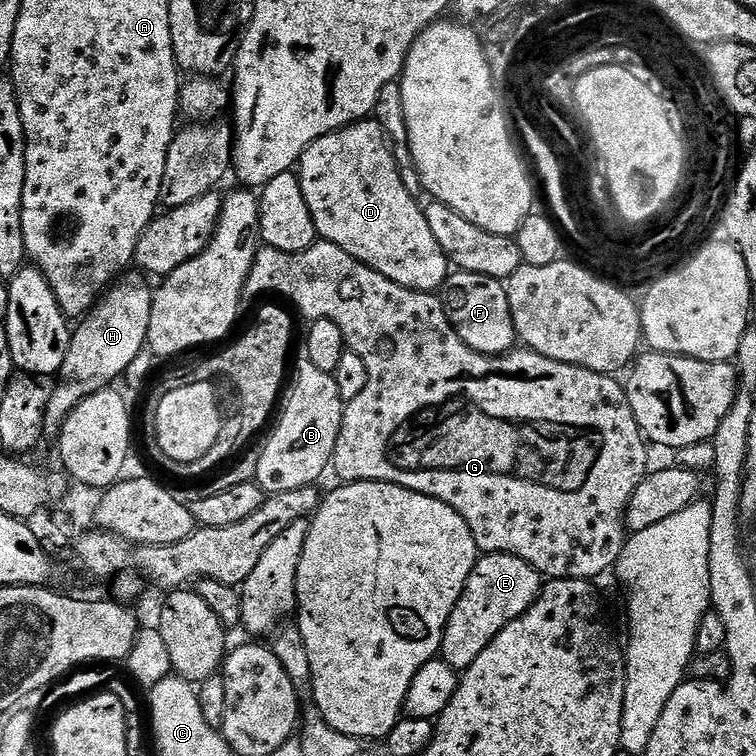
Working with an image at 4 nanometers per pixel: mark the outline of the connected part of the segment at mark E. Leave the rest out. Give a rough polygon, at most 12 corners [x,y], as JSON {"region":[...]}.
{"region":[[481,555],[439,655],[469,668],[540,597],[522,558]]}

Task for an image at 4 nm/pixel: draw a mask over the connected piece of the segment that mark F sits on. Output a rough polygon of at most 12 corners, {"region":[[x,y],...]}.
{"region":[[456,270],[438,295],[470,350],[517,347],[505,281]]}

